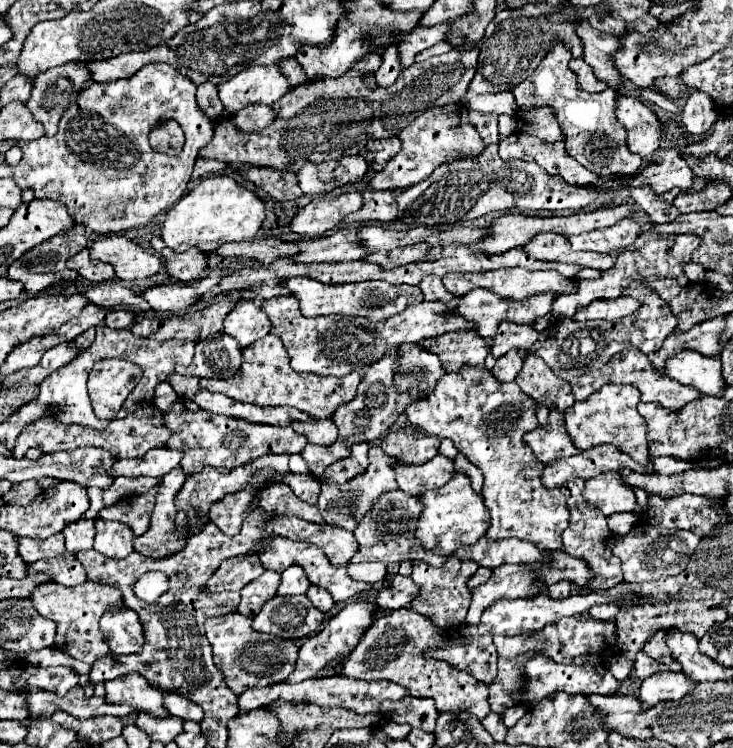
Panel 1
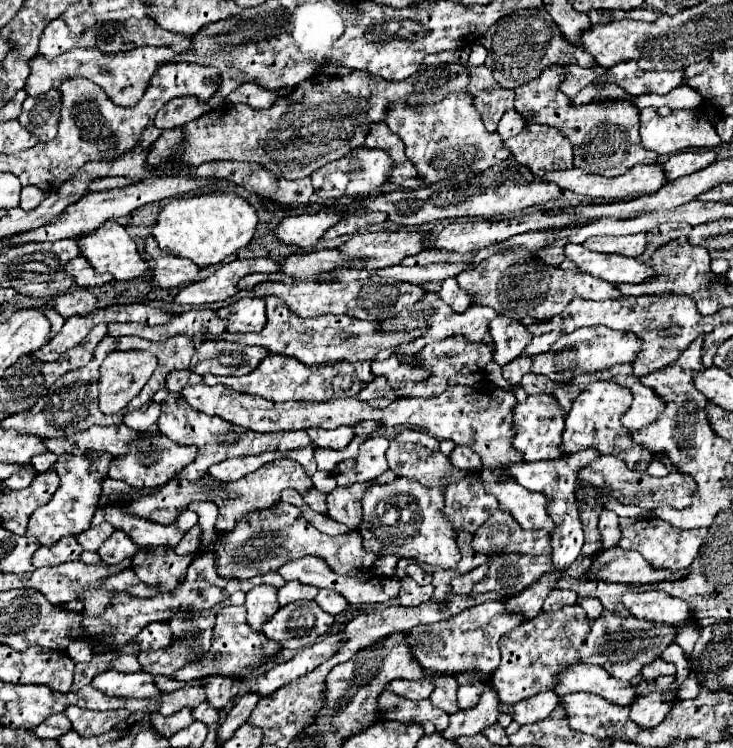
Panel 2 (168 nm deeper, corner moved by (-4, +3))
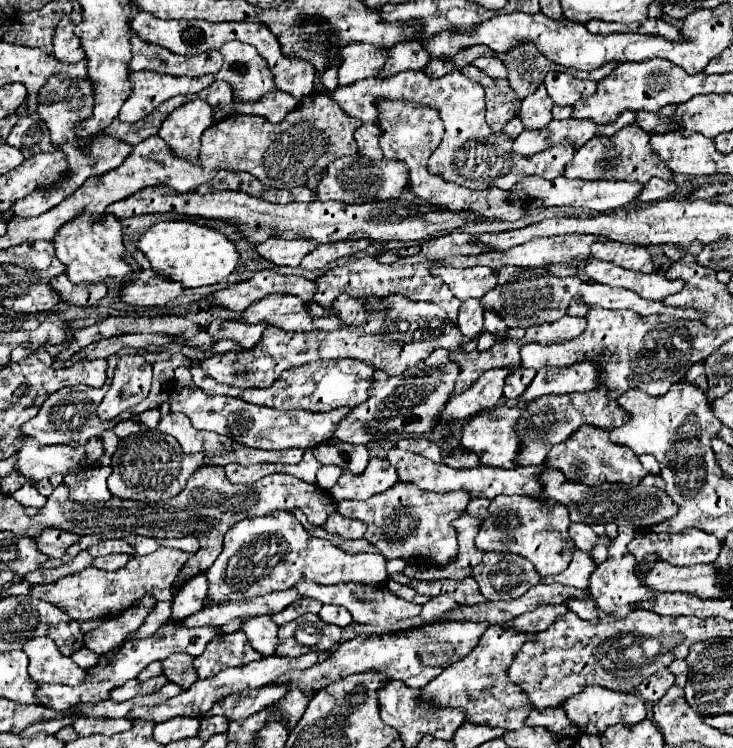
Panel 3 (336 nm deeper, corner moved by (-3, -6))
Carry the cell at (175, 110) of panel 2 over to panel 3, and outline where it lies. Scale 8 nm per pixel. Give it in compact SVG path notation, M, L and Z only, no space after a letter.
M191 100L175 108L161 124L159 136L179 156L191 156L199 148L199 138L213 124L213 108L203 100Z

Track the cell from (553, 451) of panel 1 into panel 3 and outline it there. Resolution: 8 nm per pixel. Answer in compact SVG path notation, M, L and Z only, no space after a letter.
M497 406L495 410L477 414L475 418L463 424L463 434L461 434L463 448L475 452L479 460L487 466L517 468L517 452L521 452L517 444L517 424L519 424L521 412L523 408L519 406Z

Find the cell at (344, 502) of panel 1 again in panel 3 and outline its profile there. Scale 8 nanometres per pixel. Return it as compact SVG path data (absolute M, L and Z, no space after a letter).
M333 512L327 522L325 522L325 530L331 534L339 534L343 538L355 540L355 538L363 538L365 534L365 524L361 524L361 520L353 520L353 518L345 518L339 512Z

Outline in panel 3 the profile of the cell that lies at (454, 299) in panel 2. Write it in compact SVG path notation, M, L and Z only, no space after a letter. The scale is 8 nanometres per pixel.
M465 300L457 314L457 326L467 338L475 338L483 332L483 308L479 300Z

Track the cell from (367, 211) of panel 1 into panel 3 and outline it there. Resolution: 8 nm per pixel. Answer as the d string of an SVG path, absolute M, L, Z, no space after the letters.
M349 240L349 242L341 242L341 244L319 244L315 250L311 250L303 262L301 268L305 270L321 270L325 268L325 264L343 258L343 256L351 256L359 250L365 250L371 244L371 240Z

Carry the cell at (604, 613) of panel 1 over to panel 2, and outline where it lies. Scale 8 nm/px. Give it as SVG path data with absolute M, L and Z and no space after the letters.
M580 599L580 605L588 613L590 619L598 619L604 613L604 607L598 599Z

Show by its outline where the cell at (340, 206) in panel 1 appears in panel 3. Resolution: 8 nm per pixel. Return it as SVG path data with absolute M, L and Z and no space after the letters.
M271 236L269 240L257 244L257 252L265 258L271 260L277 266L299 266L301 260L315 248L313 240L305 240L303 236L285 240Z

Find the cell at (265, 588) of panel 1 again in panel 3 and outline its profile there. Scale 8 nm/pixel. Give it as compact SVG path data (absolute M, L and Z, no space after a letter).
M253 616L243 622L241 630L247 634L249 644L263 656L273 656L277 648L277 630L279 626L273 624L271 616Z

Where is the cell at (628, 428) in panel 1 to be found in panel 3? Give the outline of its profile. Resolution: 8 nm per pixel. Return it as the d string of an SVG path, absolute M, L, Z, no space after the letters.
M583 424L577 432L573 432L573 436L569 436L569 440L565 440L563 444L557 444L549 452L545 466L561 470L567 476L567 480L577 480L589 486L605 484L605 482L625 482L625 484L637 486L641 478L647 474L647 470L639 462L639 456L631 448L613 444L609 440L609 430L593 428L589 424Z

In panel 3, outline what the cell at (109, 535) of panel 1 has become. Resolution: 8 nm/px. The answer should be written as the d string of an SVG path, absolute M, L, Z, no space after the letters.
M109 554L103 558L95 558L93 566L99 570L119 570L127 564L127 560L129 560L129 556L125 556L125 554Z

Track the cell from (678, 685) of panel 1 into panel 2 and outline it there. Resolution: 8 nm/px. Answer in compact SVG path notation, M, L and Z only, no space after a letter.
M656 689L654 693L646 697L638 697L636 703L630 709L630 719L640 729L654 729L658 723L664 721L664 717L670 711L670 703L662 703L662 691Z

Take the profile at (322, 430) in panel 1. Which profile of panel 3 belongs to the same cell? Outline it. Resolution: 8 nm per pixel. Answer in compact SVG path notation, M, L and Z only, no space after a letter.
M337 440L337 444L319 444L313 448L313 454L321 464L335 464L341 466L343 470L349 470L353 474L361 474L367 468L369 462L369 452L361 444L345 444Z

